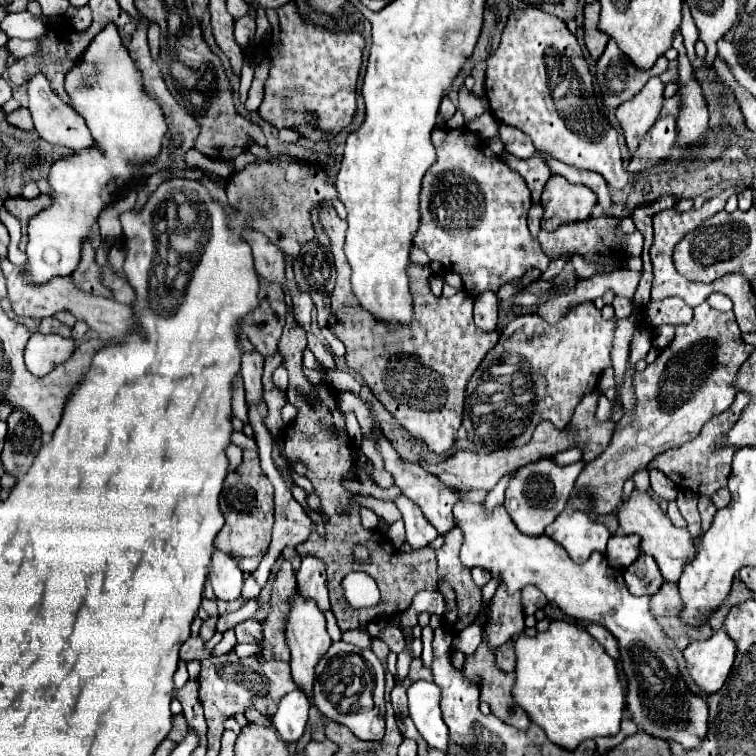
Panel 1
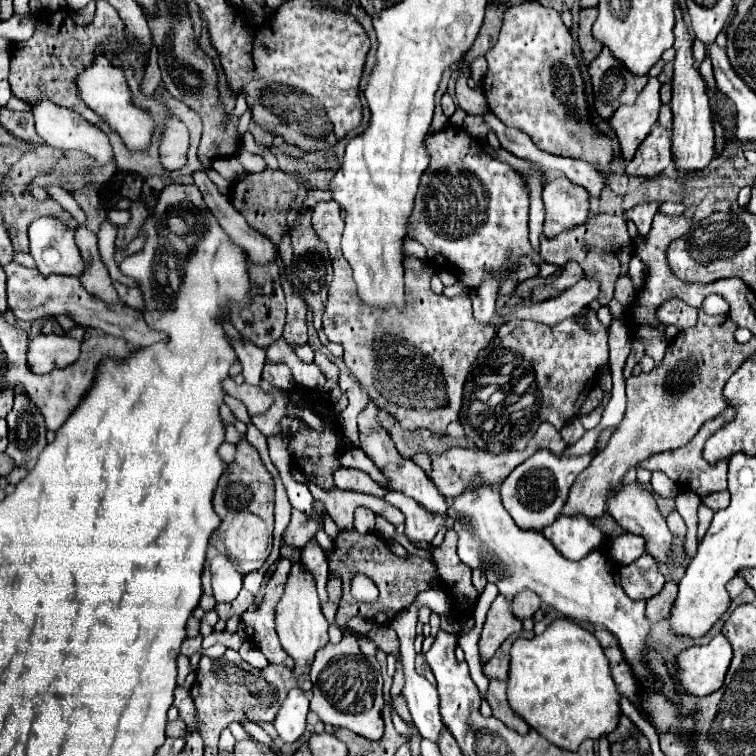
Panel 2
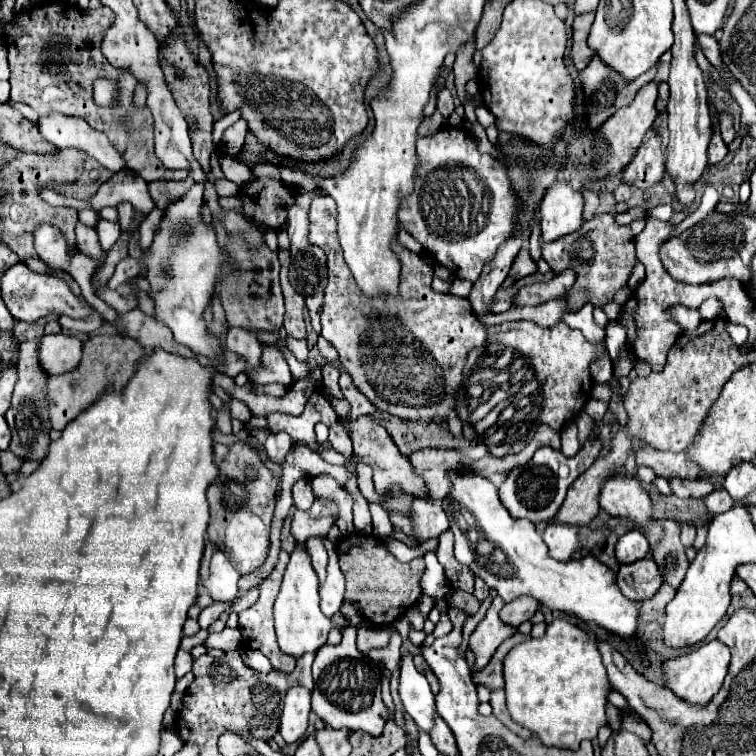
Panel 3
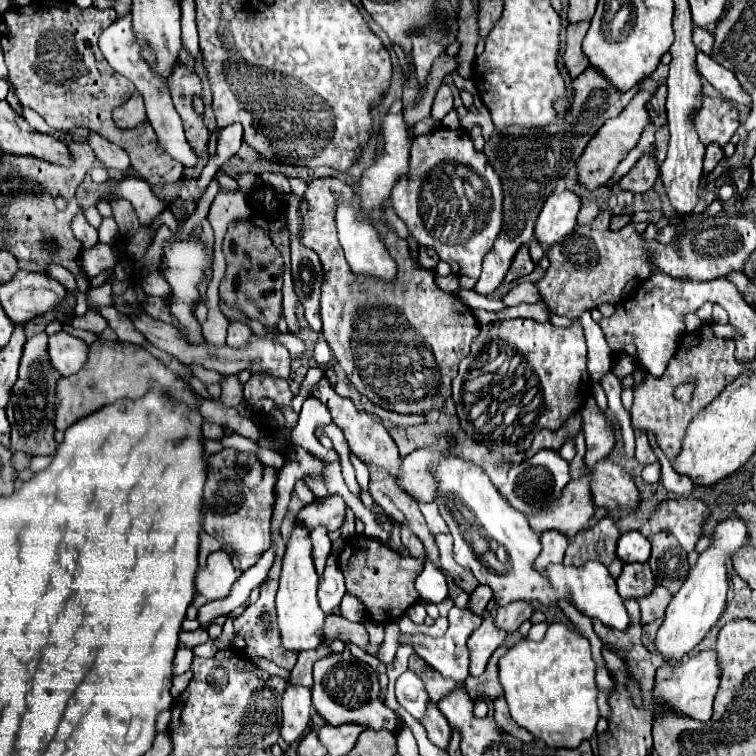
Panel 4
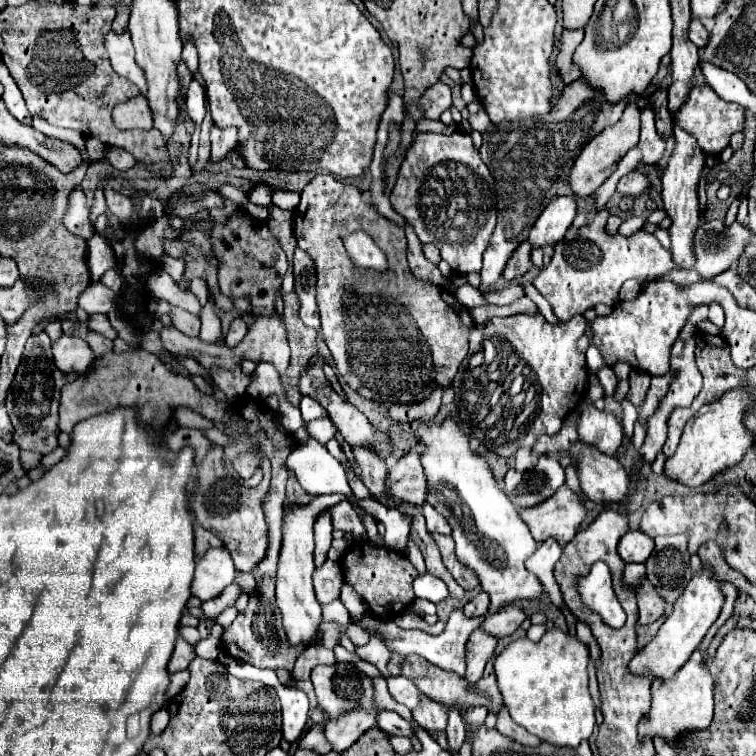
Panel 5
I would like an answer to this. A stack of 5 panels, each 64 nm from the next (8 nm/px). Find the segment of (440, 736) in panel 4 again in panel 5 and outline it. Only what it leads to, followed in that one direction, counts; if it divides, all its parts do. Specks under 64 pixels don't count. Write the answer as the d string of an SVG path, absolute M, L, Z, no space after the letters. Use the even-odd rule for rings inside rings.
M426 696L422 698L422 704L412 712L412 716L422 728L426 728L430 732L446 730L446 724L448 724L448 710L442 704L438 704Z

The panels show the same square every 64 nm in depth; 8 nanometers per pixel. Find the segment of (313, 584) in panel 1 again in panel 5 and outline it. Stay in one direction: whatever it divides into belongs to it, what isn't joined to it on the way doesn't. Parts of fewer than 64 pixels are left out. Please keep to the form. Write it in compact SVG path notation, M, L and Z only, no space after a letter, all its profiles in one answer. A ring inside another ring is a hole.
M318 516L316 524L314 524L314 540L316 540L314 564L316 564L316 568L320 568L326 560L326 554L330 550L330 542L332 542L332 524L330 524L328 516Z

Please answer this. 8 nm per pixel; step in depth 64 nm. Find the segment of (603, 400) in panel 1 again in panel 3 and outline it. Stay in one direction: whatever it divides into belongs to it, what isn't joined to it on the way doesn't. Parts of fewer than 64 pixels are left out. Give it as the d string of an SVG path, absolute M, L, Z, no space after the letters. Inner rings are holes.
M582 411L577 419L577 427L579 443L582 448L587 441L591 429L594 427L594 421L589 415Z

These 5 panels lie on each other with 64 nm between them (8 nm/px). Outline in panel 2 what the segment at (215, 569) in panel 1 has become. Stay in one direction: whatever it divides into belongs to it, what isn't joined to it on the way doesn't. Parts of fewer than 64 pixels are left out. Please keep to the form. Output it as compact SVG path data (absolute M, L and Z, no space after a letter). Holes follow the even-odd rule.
M216 554L210 562L212 590L216 602L232 602L242 590L242 574L224 554Z

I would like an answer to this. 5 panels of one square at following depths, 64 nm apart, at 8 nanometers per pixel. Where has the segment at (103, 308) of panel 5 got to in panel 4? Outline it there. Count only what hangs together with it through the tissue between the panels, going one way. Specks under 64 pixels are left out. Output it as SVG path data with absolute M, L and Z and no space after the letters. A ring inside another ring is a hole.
M112 284L100 286L100 288L96 290L96 296L94 296L94 290L90 288L88 294L86 294L86 298L88 298L88 306L90 306L90 308L96 308L96 304L98 304L98 306L110 306L110 304L112 304Z

